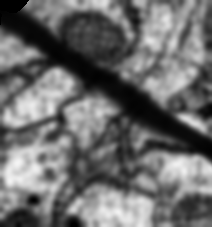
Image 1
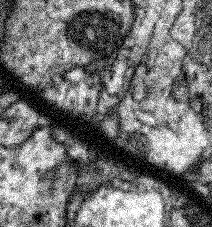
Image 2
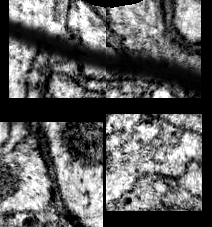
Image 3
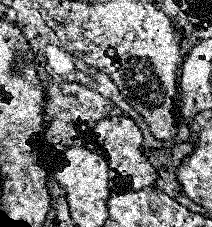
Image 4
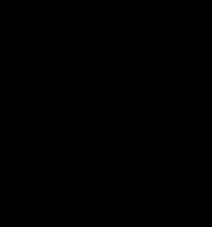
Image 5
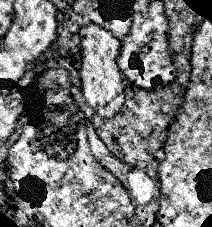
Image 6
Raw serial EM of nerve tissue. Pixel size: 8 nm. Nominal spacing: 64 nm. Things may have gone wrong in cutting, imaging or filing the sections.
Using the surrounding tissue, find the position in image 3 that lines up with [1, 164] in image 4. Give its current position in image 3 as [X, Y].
[168, 46]

